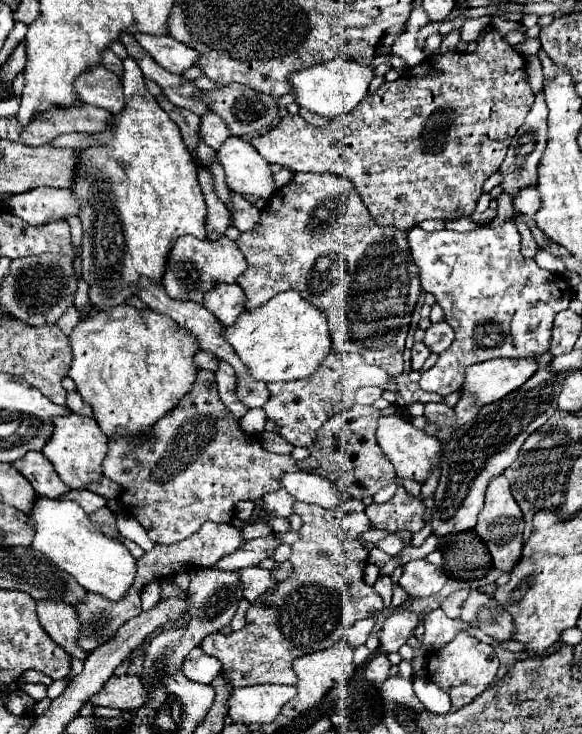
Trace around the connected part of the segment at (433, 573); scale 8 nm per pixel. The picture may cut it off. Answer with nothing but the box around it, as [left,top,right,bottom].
[398,560,448,598]

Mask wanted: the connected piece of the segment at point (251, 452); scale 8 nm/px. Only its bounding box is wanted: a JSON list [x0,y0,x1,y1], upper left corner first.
[104,370,298,544]

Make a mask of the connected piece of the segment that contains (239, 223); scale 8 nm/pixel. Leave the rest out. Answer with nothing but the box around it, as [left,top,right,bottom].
[230,192,260,232]

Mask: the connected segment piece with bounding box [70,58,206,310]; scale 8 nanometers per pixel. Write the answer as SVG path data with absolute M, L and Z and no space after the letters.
M124 58L124 110L114 114L108 122L106 132L90 134L98 146L76 150L76 168L72 194L80 204L80 220L84 226L82 238L82 278L90 286L90 302L98 310L110 310L112 306L124 304L128 296L136 292L136 280L148 276L160 282L164 274L164 262L178 236L192 234L204 238L206 204L200 184L196 180L196 162L190 156L176 122L160 108L156 98L148 92L140 66L134 58Z

